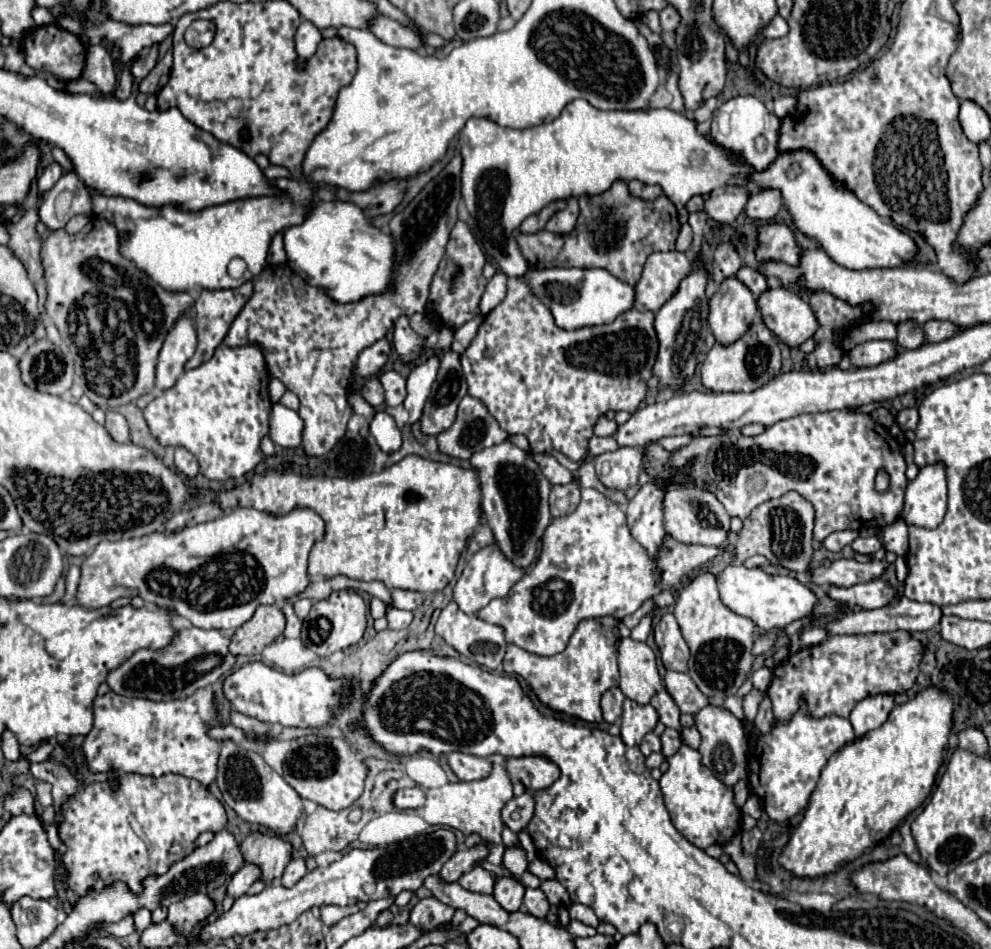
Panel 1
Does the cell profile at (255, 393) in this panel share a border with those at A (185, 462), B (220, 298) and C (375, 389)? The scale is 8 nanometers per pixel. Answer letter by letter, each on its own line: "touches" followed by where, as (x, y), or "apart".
A: touches (191, 453)
B: touches (209, 358)
C: apart

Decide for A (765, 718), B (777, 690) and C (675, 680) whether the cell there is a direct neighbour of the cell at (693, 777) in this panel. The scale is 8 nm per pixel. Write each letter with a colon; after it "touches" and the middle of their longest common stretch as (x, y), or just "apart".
A: apart
B: apart
C: apart

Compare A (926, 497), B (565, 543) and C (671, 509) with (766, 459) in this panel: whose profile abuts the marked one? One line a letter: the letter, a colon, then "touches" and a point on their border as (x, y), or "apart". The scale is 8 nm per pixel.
A: touches (904, 499)
B: touches (639, 541)
C: touches (680, 483)

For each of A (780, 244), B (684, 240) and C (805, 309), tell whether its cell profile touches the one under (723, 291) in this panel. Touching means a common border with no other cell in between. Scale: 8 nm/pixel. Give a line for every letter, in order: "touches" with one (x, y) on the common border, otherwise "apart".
A: apart
B: apart
C: touches (757, 306)

